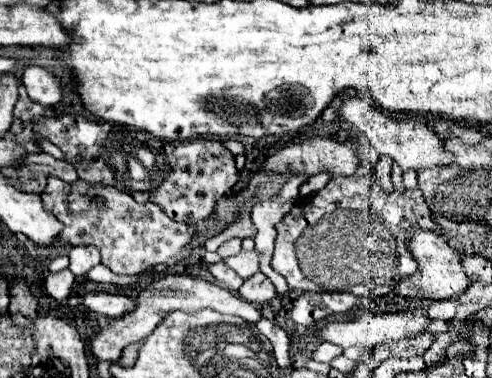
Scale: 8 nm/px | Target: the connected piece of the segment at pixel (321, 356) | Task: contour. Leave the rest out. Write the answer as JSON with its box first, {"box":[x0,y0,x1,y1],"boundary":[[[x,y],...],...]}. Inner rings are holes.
{"box":[313,342,343,362],"boundary":[[[323,342],[321,346],[317,346],[317,348],[313,350],[313,360],[317,360],[317,362],[331,362],[333,358],[337,358],[337,356],[341,356],[341,354],[343,354],[343,348],[341,348],[341,346],[337,348],[337,344]]]}

